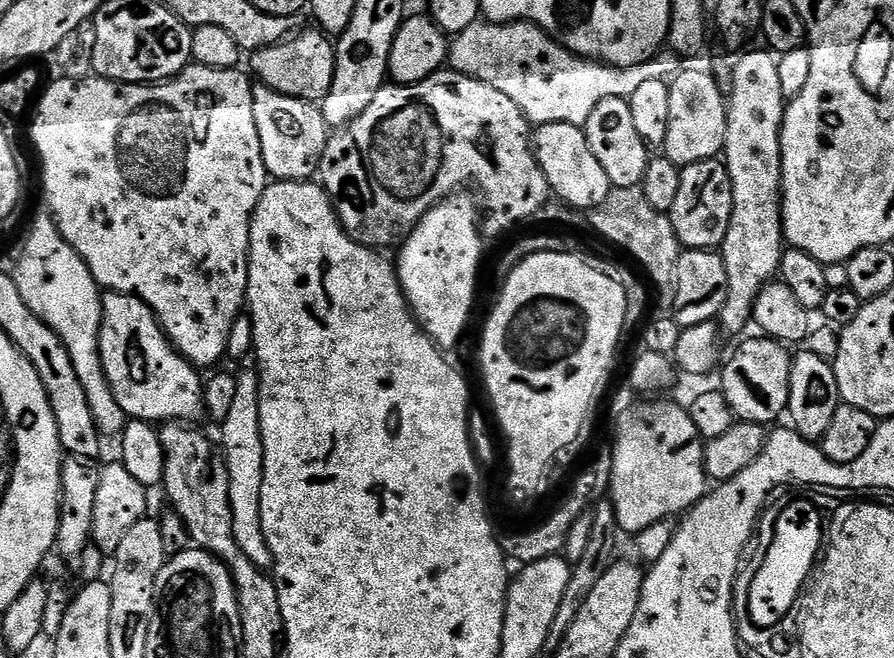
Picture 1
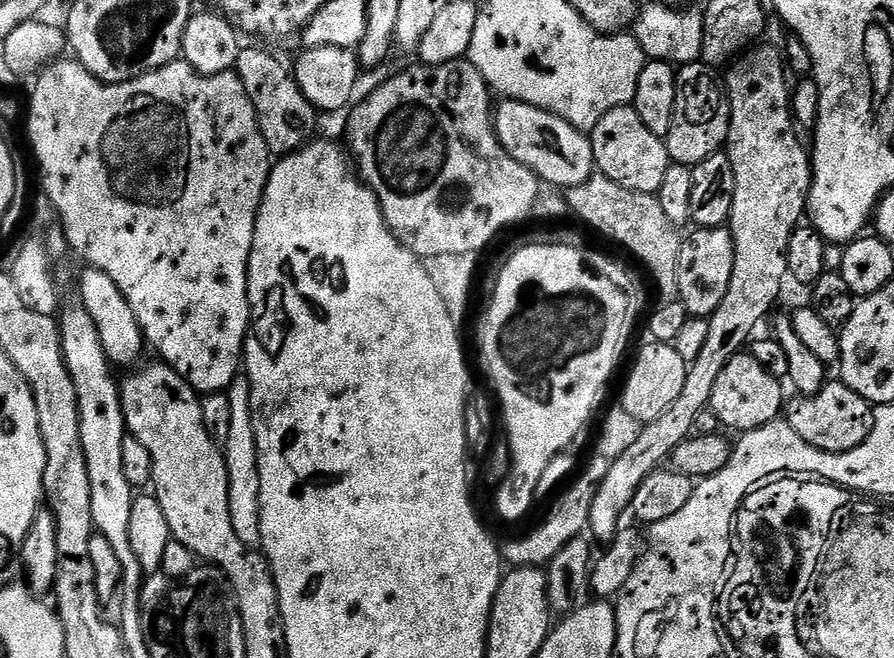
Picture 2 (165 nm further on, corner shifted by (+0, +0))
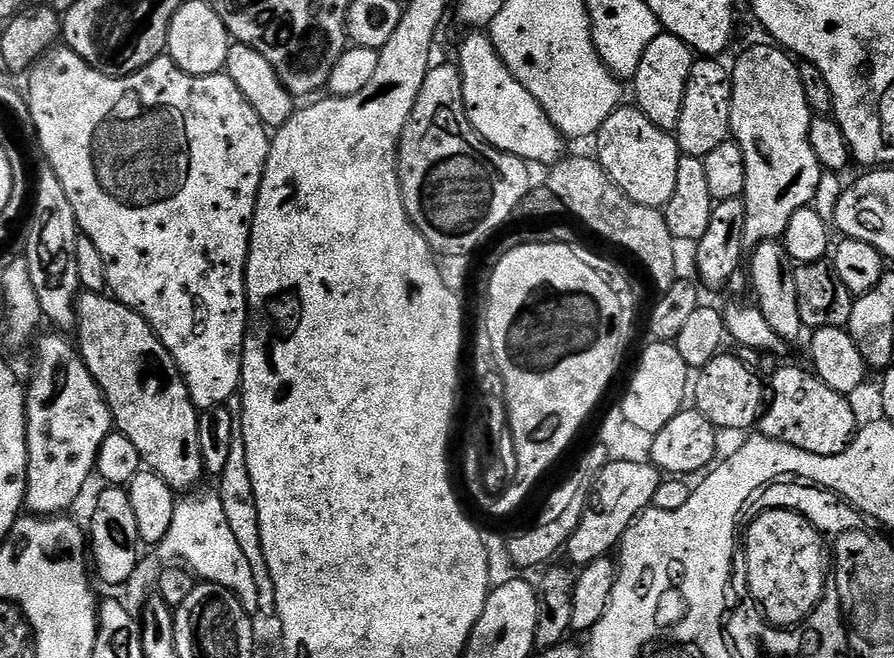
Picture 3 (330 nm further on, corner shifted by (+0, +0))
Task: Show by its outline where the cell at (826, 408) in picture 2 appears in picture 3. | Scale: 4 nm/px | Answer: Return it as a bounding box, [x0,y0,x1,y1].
[758,367,858,456]

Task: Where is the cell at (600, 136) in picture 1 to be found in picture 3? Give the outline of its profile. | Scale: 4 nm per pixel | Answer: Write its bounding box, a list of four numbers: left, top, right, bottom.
[594,106,682,209]

